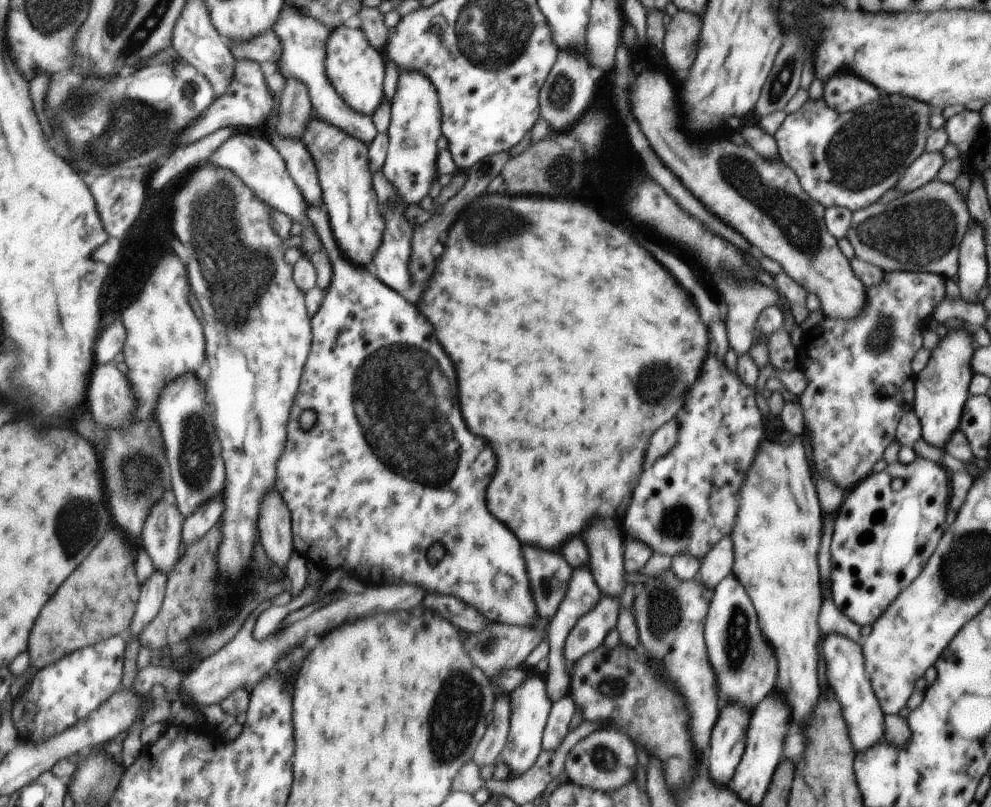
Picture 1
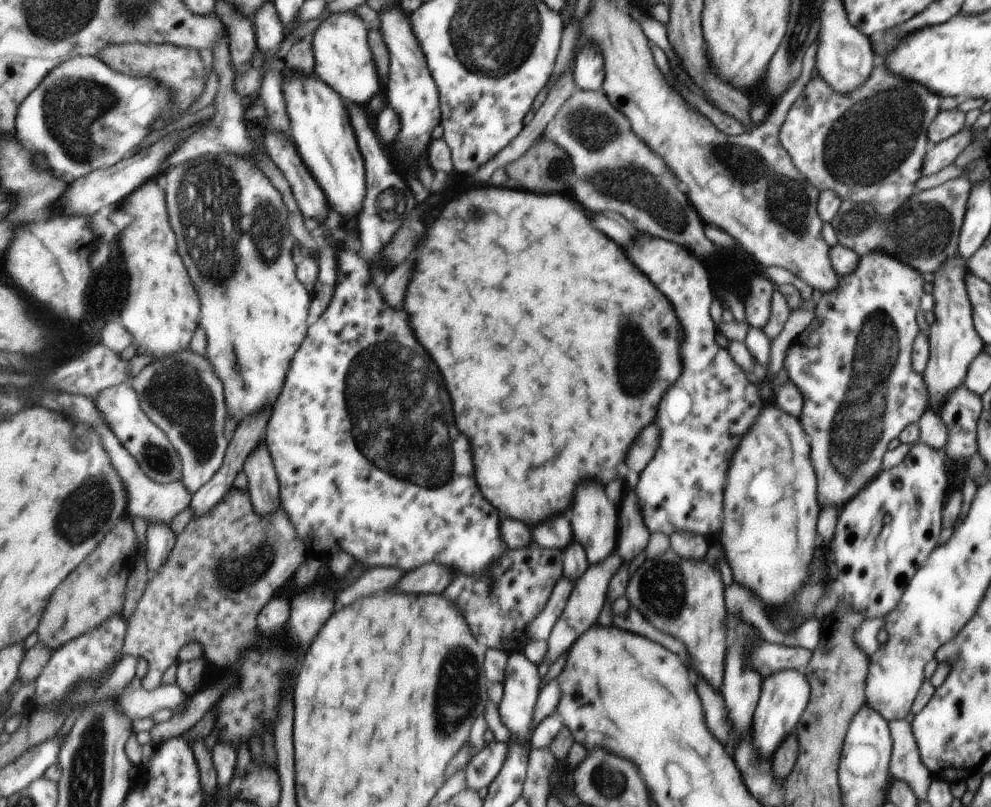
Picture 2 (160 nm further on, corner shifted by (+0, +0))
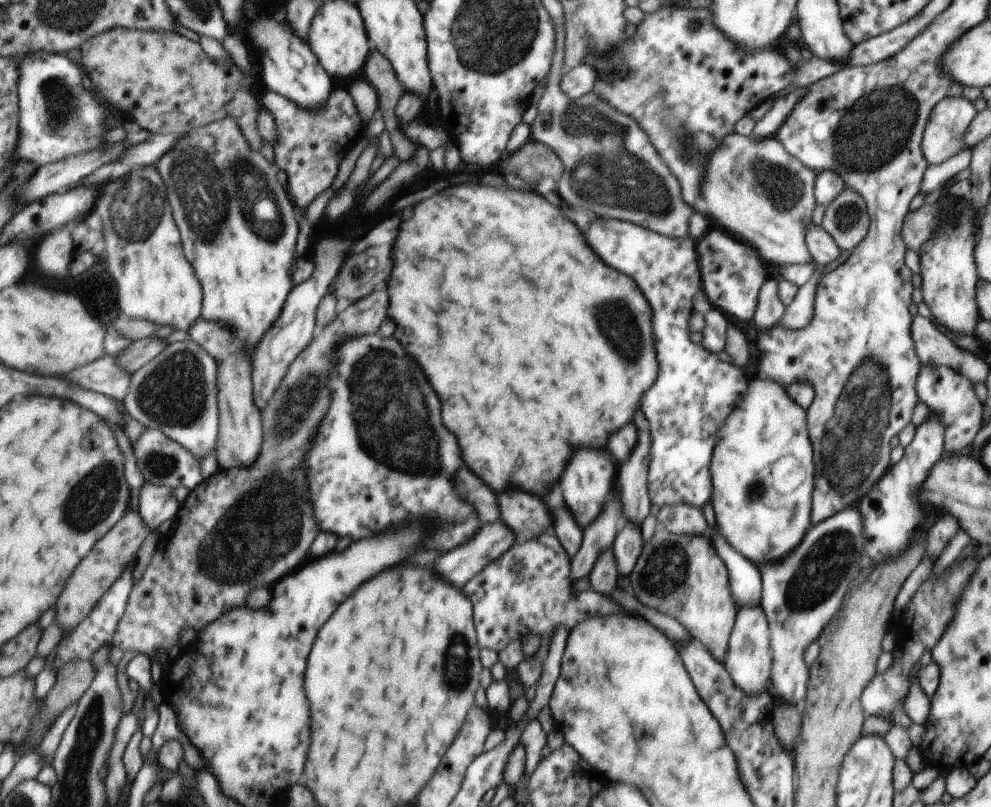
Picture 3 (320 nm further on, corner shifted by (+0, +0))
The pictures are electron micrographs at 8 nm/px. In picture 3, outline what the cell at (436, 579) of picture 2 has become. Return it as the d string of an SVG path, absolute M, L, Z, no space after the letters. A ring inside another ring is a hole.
M501 520L481 524L481 528L477 528L477 536L441 556L435 562L435 570L449 582L463 586L475 576L475 572L499 558L499 554L503 554L511 544L513 534Z

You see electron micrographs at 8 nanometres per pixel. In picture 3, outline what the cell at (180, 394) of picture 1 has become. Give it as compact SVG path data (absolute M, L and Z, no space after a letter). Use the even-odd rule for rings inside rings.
M192 338L188 341L177 341L170 344L159 356L140 368L133 376L130 393L123 401L128 414L147 428L159 427L169 438L187 447L200 460L207 454L216 452L220 429L220 408L217 396L216 360L209 353L197 346Z

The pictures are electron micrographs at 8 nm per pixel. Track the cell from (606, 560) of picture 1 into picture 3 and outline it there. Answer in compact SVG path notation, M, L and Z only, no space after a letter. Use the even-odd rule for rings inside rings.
M583 448L581 452L577 452L577 456L573 456L573 460L569 460L569 468L565 468L565 480L561 480L561 484L557 486L561 490L563 502L567 504L567 508L571 510L581 528L589 524L589 520L595 518L597 512L601 512L601 504L609 494L611 480L613 480L613 466L603 450Z

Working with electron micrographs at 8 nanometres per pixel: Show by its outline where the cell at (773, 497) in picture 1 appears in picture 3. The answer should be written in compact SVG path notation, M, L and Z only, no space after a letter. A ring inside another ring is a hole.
M759 374L749 379L747 392L741 404L729 414L729 424L721 428L721 444L713 455L713 500L709 500L714 512L716 527L725 540L749 562L783 559L791 552L805 530L809 528L809 496L813 478L812 446L805 424L805 410L788 395L778 382Z

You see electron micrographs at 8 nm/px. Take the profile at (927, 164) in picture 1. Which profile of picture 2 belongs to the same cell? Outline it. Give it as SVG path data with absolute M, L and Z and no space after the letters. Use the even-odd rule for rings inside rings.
M971 126L961 129L929 149L928 154L924 156L924 173L926 175L933 174L951 164L959 156L959 153L972 140L975 140L970 128Z

